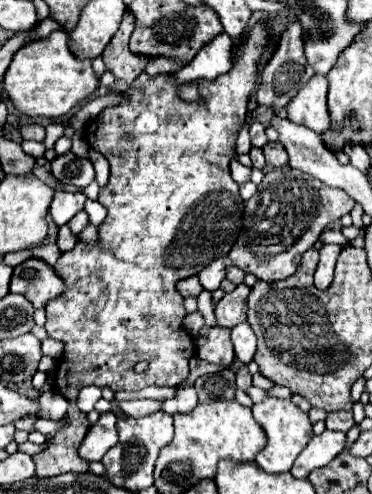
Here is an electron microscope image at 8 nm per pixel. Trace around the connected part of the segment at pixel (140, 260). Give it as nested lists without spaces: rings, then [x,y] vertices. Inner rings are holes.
[[[264,22],[256,24],[252,34],[250,36],[244,36],[244,42],[242,46],[236,50],[236,62],[234,62],[234,68],[224,74],[224,76],[218,76],[216,80],[200,80],[200,100],[202,102],[184,102],[178,98],[178,88],[180,84],[174,82],[174,78],[170,74],[160,74],[160,76],[148,76],[148,74],[140,74],[136,82],[132,82],[132,88],[128,90],[128,96],[130,96],[130,102],[122,104],[122,106],[112,106],[112,108],[106,108],[104,112],[100,112],[100,116],[88,124],[88,144],[90,148],[98,150],[108,162],[110,162],[110,180],[104,188],[100,188],[100,196],[98,196],[98,202],[106,206],[108,210],[108,216],[106,220],[98,226],[98,242],[96,244],[86,244],[86,242],[78,242],[74,246],[74,250],[70,252],[64,252],[58,262],[54,264],[54,272],[64,280],[64,292],[60,294],[60,298],[54,298],[50,300],[44,310],[46,310],[46,332],[50,338],[54,340],[60,340],[64,342],[64,358],[62,358],[62,364],[58,364],[56,368],[56,378],[54,378],[54,388],[70,402],[70,408],[66,412],[66,426],[56,432],[48,444],[44,446],[42,452],[34,454],[32,460],[36,464],[36,476],[38,478],[48,478],[48,476],[58,476],[58,474],[64,474],[64,472],[88,472],[88,466],[90,462],[88,460],[82,460],[78,456],[78,448],[80,448],[80,442],[84,440],[88,428],[92,426],[86,418],[86,414],[82,413],[78,406],[76,406],[76,398],[78,398],[78,392],[84,388],[84,386],[108,386],[112,392],[118,392],[118,390],[142,390],[146,386],[172,386],[176,388],[178,384],[182,384],[190,372],[188,368],[188,362],[192,356],[196,356],[198,348],[196,348],[196,340],[192,334],[188,334],[184,330],[184,316],[186,316],[186,310],[184,310],[184,298],[178,294],[176,290],[176,282],[178,280],[184,280],[184,278],[190,278],[194,274],[200,272],[200,268],[208,266],[212,260],[216,258],[222,258],[226,256],[230,250],[232,250],[232,244],[236,242],[236,236],[240,234],[240,224],[242,224],[242,200],[240,200],[240,194],[238,194],[238,184],[232,180],[230,176],[230,162],[232,158],[236,156],[236,136],[238,136],[238,130],[240,126],[246,122],[246,106],[248,106],[248,100],[250,100],[250,94],[254,92],[256,88],[256,72],[258,72],[258,62],[260,62],[260,56],[264,52],[264,48],[268,46],[270,42],[270,36],[268,36],[268,28],[264,26]],[[138,362],[146,362],[148,368],[144,372],[136,372],[134,366]]]

